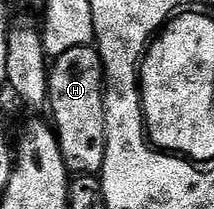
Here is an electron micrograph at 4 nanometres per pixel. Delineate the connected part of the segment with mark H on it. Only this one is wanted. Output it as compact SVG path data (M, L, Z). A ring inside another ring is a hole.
M77 46L73 50L65 50L65 54L50 61L47 73L47 98L52 116L50 119L53 121L61 158L68 173L102 173L105 158L104 87L103 59L94 47Z

